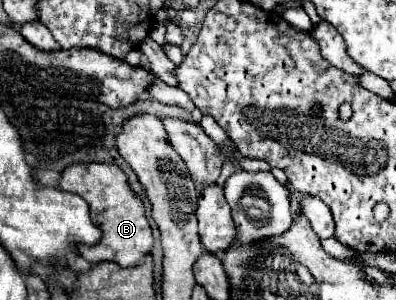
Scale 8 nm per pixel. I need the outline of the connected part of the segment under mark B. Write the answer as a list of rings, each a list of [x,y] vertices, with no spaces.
[[[73,164],[65,168],[61,176],[59,188],[67,192],[79,194],[91,208],[93,222],[103,230],[103,238],[97,246],[85,246],[79,250],[79,254],[87,262],[115,262],[123,268],[135,266],[139,260],[151,254],[153,248],[153,230],[145,216],[145,204],[143,200],[133,192],[133,188],[127,182],[125,172],[117,164]]]

